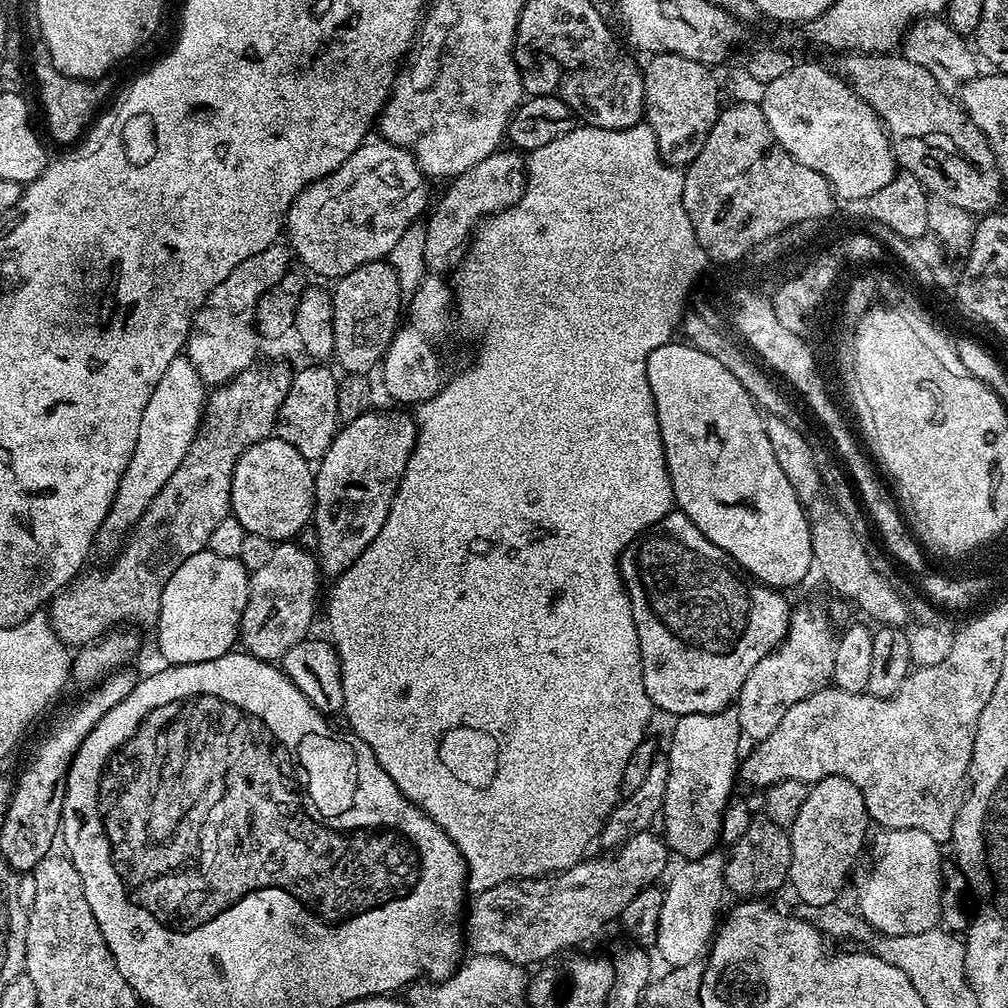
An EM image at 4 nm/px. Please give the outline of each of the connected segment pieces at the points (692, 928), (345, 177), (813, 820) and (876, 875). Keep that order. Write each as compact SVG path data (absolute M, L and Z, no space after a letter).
M713 852L699 859L681 863L682 866L665 885L654 948L669 967L690 964L694 960L701 959L704 948L709 947L715 935L719 921L718 912L722 898L726 896L724 883L726 860L722 854L721 856L719 854Z
M376 138L373 144L365 142L338 170L304 185L292 199L286 217L287 243L309 273L331 278L350 274L371 260L391 257L398 238L429 207L427 183L408 149L383 138Z
M831 776L809 787L806 802L802 802L802 810L798 810L798 818L794 818L790 829L792 861L788 875L790 888L792 884L801 905L826 906L837 899L864 844L868 828L866 802L854 782Z
M890 828L879 833L872 852L876 861L860 888L859 915L885 936L922 934L941 923L940 911L946 897L940 864L941 841L922 834L922 830Z

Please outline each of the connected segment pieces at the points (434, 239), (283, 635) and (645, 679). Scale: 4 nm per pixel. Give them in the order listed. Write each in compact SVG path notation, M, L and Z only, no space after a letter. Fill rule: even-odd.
M497 150L491 152L482 162L470 166L461 176L455 177L444 192L444 197L435 204L427 217L424 234L424 251L427 267L436 266L451 269L461 259L474 229L480 221L508 209L520 199L520 193L526 184L526 160L519 151Z
M280 542L273 547L270 562L251 573L246 598L246 610L240 623L239 643L248 655L269 662L283 661L284 655L295 644L309 635L308 627L316 616L316 591L320 588L322 573L317 557L295 542Z
M679 510L666 513L664 519L653 524L639 543L620 558L620 576L628 589L634 626L638 630L642 682L653 709L660 711L661 708L672 718L688 714L714 715L729 707L739 697L742 682L750 670L780 647L788 635L790 607L780 597L783 595L755 578L745 578L735 567L719 568L716 565L719 560L722 560L720 548L707 540L688 515ZM700 572L704 576L716 576L712 588L700 588Z

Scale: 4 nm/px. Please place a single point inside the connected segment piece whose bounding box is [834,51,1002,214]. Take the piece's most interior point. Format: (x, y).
(931, 136)

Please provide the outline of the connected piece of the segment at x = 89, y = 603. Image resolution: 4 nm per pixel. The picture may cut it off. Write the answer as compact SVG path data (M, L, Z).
M272 364L261 372L257 368L248 367L227 384L211 389L204 405L204 419L200 431L194 438L186 458L182 458L178 470L174 470L174 474L166 478L166 486L162 486L162 490L158 490L150 506L146 506L142 518L138 518L122 547L111 557L112 565L105 572L81 575L59 596L52 597L47 614L59 643L65 646L73 644L73 649L79 650L89 644L95 644L109 630L115 629L112 628L115 624L151 629L160 619L162 590L166 590L166 582L170 582L174 570L178 570L178 566L182 566L186 558L207 549L210 534L214 534L214 530L221 525L222 518L230 515L234 470L246 449L273 435L276 416L280 413L282 402L292 386L294 376L291 371L288 373L286 365Z

